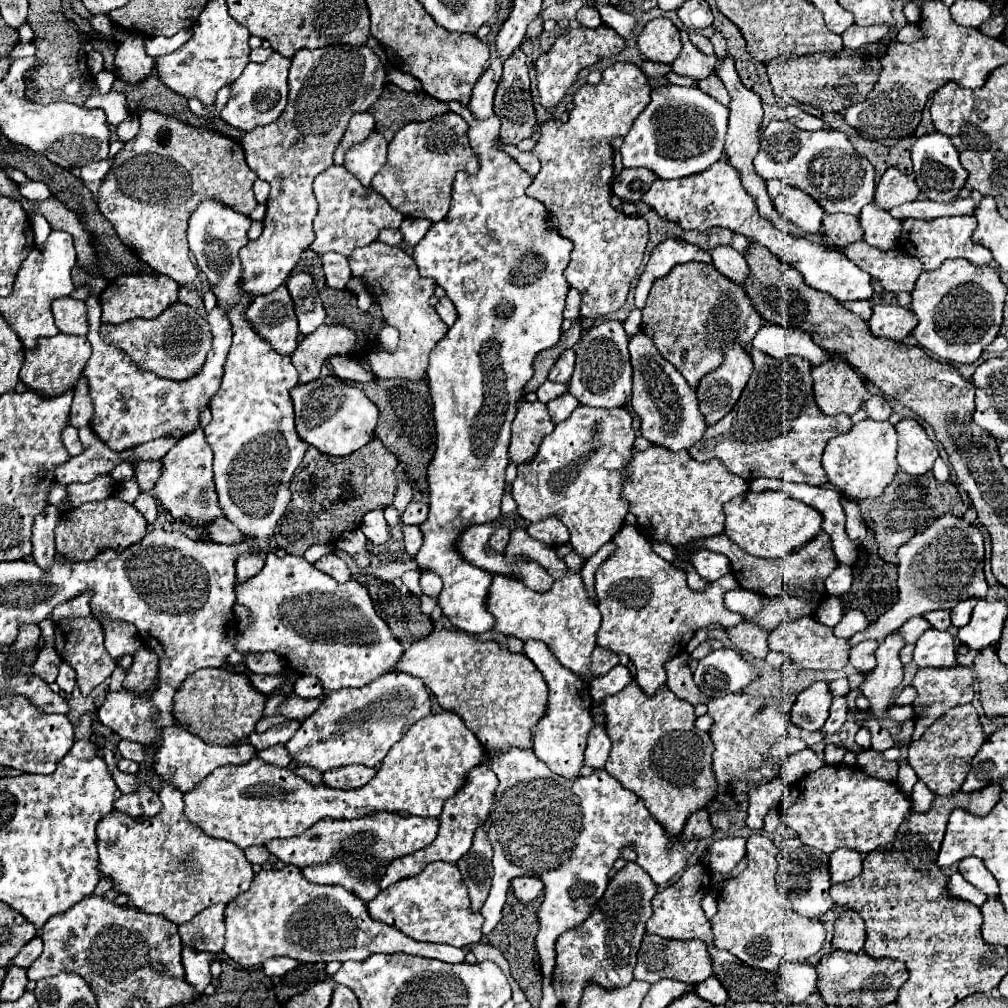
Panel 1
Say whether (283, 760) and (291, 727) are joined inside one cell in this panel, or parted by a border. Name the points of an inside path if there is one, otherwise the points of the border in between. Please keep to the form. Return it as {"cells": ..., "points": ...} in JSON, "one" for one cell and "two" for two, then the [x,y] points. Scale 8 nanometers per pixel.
{"cells":"two","points":[[256,753],[265,751],[267,748],[272,748],[277,744],[285,745]]}

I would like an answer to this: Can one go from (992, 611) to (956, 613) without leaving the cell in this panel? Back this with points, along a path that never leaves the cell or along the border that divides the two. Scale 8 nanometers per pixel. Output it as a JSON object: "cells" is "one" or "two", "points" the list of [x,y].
{"cells":"two","points":[[960,629],[963,626],[969,624],[969,622],[971,621],[971,616],[973,610],[975,609],[975,606],[977,605],[978,599]]}

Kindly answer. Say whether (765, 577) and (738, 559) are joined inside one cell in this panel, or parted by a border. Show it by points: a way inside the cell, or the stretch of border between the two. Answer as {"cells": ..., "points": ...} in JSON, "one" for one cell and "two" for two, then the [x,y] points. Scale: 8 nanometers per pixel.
{"cells":"one","points":[[755,564]]}

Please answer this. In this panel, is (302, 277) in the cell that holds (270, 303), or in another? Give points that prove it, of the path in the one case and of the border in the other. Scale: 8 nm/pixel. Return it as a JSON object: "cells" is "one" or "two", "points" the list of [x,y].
{"cells":"two","points":[[286,283],[286,287],[288,288],[289,294],[291,295],[294,304],[295,314],[298,318],[300,336]]}

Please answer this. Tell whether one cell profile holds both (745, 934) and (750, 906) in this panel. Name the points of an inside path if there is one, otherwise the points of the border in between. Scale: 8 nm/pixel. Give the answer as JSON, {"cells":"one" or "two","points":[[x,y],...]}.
{"cells":"one","points":[[749,920]]}

